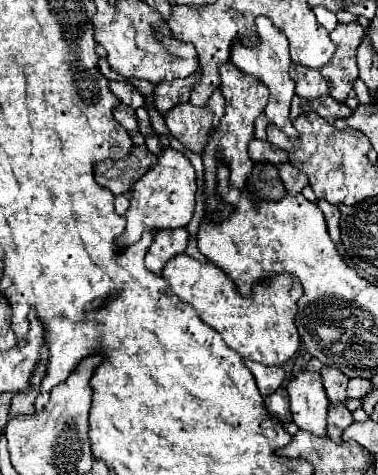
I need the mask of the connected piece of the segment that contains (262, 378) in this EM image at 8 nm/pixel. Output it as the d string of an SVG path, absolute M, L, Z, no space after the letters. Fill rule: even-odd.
M245 361L245 365L253 371L253 377L257 381L257 387L259 387L259 393L263 397L267 397L269 393L277 391L285 379L285 373L281 367L265 367L265 365L259 365L259 363L253 363L253 361Z

